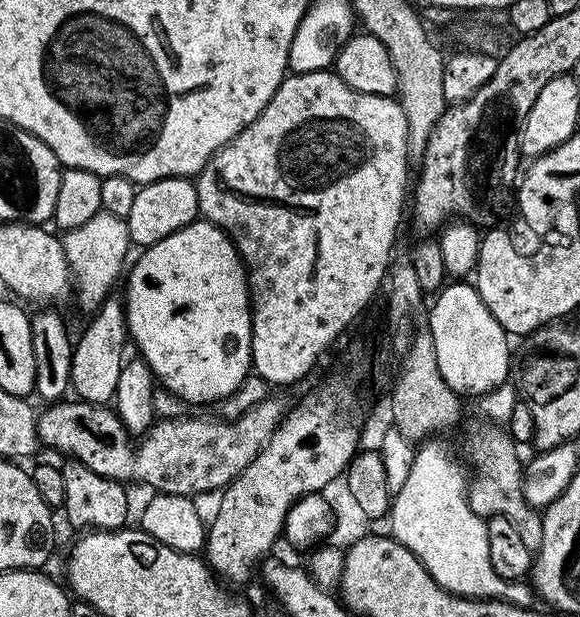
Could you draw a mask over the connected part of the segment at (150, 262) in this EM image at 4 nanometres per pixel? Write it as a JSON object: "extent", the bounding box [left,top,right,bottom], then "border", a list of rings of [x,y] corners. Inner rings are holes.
{"extent":[124,219,252,403],"border":[[[199,219],[193,221],[188,227],[168,235],[168,239],[160,239],[160,243],[145,246],[139,253],[142,254],[139,255],[138,262],[135,265],[133,262],[129,266],[128,276],[125,278],[125,281],[127,281],[124,302],[129,340],[133,344],[134,341],[138,344],[138,349],[142,352],[139,353],[141,360],[145,361],[146,365],[153,371],[155,378],[167,390],[186,402],[208,401],[208,403],[215,403],[232,396],[252,373],[252,362],[250,359],[250,287],[246,266],[242,264],[242,259],[238,255],[238,248],[227,237],[226,232],[218,228],[218,226],[211,225],[205,219]]]}

